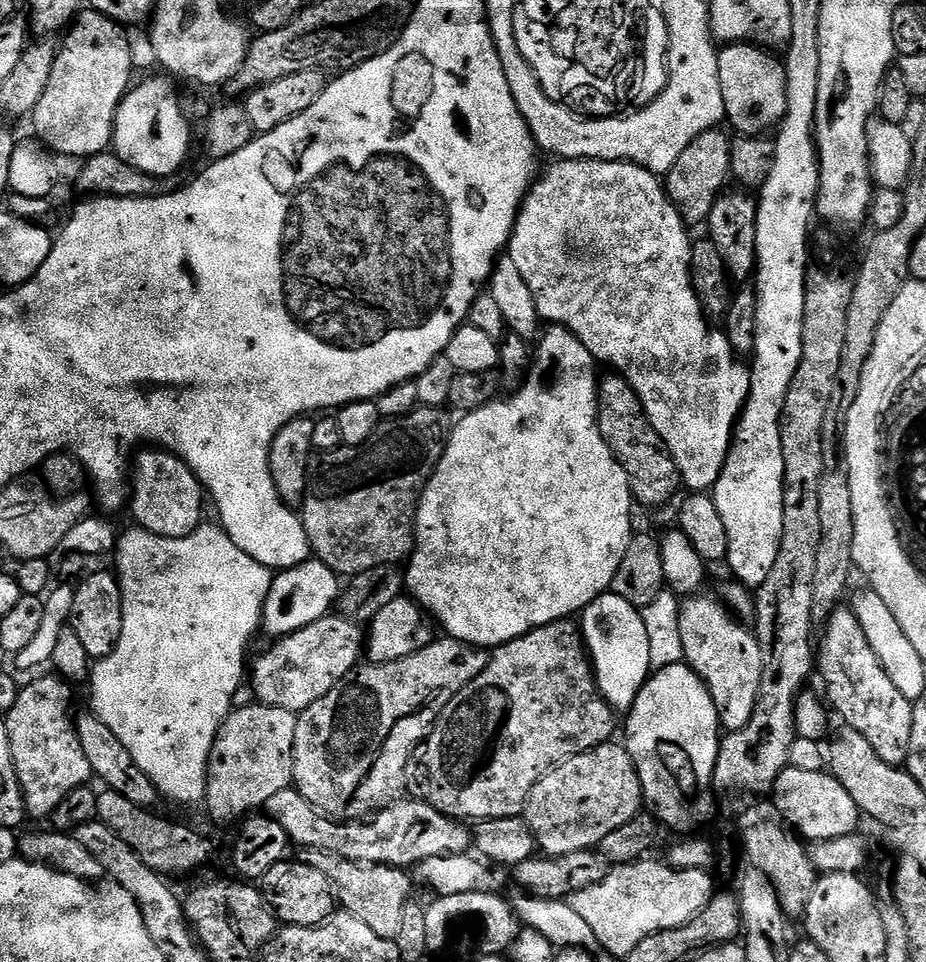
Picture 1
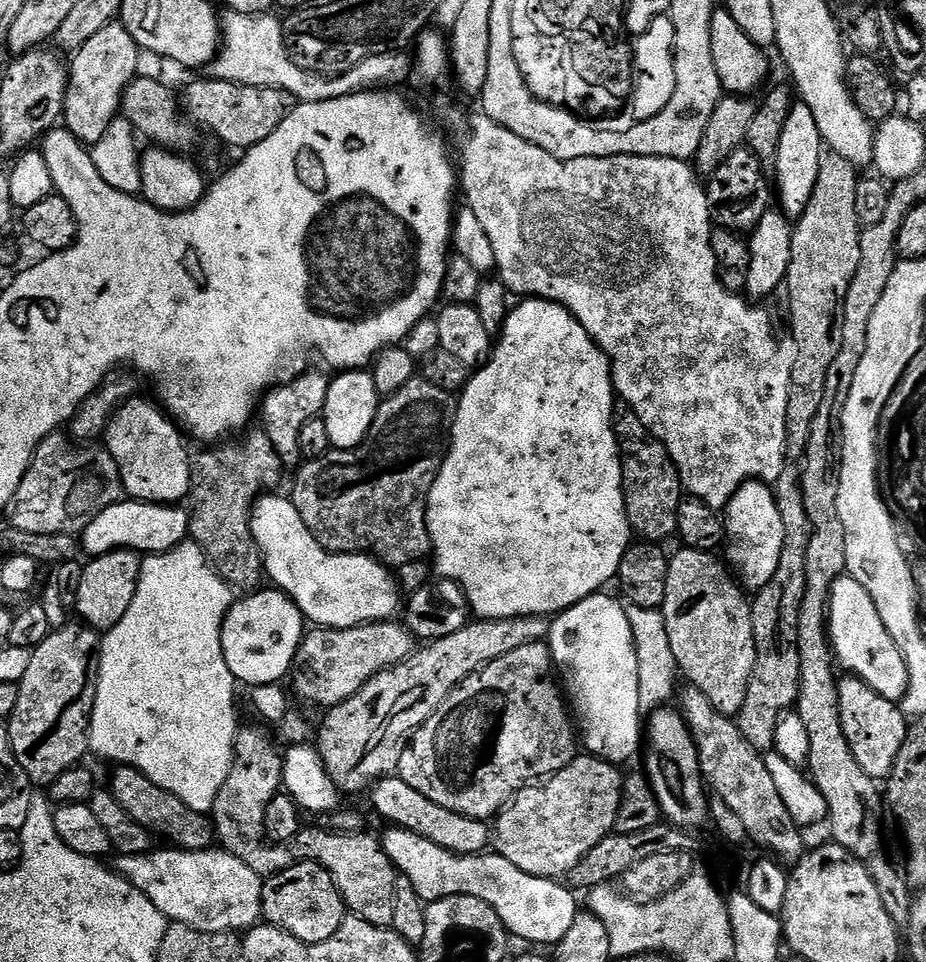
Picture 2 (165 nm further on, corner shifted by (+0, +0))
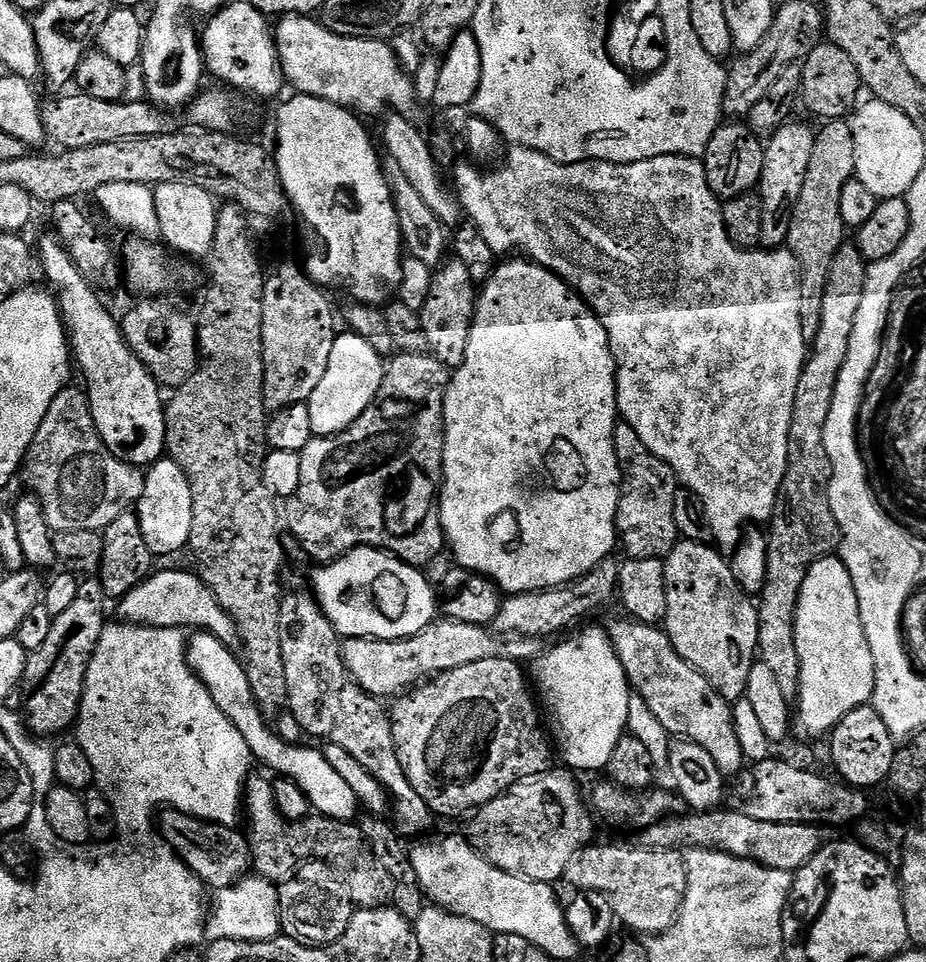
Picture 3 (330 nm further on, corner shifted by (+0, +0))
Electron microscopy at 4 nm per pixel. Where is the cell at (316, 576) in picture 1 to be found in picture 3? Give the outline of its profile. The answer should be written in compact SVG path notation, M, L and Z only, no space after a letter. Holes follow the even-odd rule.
M172 568L165 572L153 571L141 580L137 588L119 597L118 604L119 619L129 624L144 624L147 628L192 628L191 630L208 632L229 646L235 645L235 640L238 640L238 629L232 616L222 610L214 594L195 571L175 572Z

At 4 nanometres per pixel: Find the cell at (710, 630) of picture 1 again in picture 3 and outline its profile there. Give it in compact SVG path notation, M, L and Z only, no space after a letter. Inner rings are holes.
M681 539L664 560L666 614L662 627L674 650L722 698L729 702L745 699L746 682L758 660L760 609L739 586L731 563L711 543Z

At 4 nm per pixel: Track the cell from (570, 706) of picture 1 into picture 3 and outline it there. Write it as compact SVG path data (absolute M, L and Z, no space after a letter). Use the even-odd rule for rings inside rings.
M491 656L482 662L470 662L470 666L458 666L458 670L442 672L439 676L421 683L411 694L401 695L393 703L397 704L390 708L394 746L398 750L398 762L402 762L402 770L406 770L406 778L410 782L410 786L414 786L414 790L420 795L422 802L426 802L426 806L437 817L460 816L463 812L465 814L471 813L484 804L489 804L494 798L498 798L507 788L513 788L519 780L529 780L532 776L541 776L542 773L549 771L551 764L548 763L551 762L552 756L554 760L554 748L546 735L546 728L542 723L542 712L538 707L537 697L530 687L529 677L526 675L525 669L523 672L520 668L523 667L517 661L508 660L505 656Z

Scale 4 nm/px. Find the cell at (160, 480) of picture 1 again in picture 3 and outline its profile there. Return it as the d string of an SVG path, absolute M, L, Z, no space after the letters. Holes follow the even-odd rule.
M47 235L41 238L40 248L38 244L38 264L42 272L44 268L45 278L58 293L70 348L79 371L80 368L84 371L83 383L94 426L114 458L137 466L151 466L166 452L166 400L160 397L161 385L131 352L117 317L112 317L107 306L96 297L97 289L80 273L55 235Z

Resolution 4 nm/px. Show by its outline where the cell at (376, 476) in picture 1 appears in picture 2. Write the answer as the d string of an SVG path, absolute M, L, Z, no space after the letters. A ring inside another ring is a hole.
M423 378L411 380L392 396L381 399L377 416L360 445L352 449L329 450L322 458L306 460L299 465L290 499L298 514L302 514L302 522L306 522L310 534L314 534L327 552L363 554L392 570L399 570L411 560L424 560L431 553L428 495L444 461L453 412L454 400L449 392ZM410 448L416 450L418 462L408 462Z

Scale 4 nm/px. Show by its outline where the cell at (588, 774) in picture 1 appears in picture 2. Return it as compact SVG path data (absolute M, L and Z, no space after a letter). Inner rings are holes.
M591 754L577 755L561 772L555 772L543 782L533 782L521 788L508 801L504 811L494 820L495 851L506 858L506 862L514 862L518 870L531 876L567 877L584 855L615 829L623 789L624 776L617 765Z

